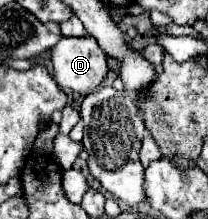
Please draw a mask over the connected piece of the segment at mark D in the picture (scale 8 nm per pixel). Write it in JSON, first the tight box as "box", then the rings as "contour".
{"box":[50,36,108,94],"contour":[[[92,36],[60,38],[50,50],[54,64],[54,80],[62,88],[88,94],[96,90],[108,74],[104,50]]]}

